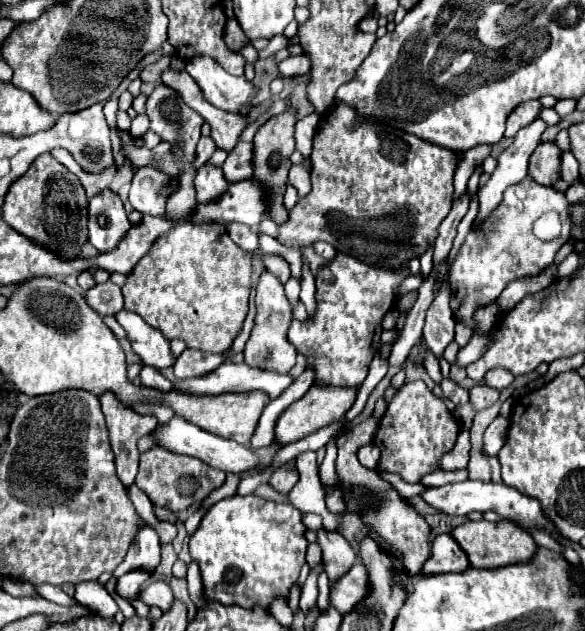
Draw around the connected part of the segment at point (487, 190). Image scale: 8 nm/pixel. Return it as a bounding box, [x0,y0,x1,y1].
[474,118,546,224]

